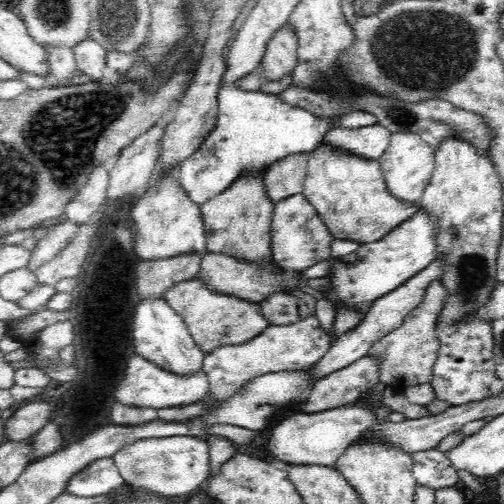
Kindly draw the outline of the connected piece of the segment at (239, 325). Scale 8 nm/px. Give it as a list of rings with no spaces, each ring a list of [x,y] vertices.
[[[198,277],[174,284],[174,288],[166,291],[163,297],[184,320],[192,338],[205,353],[221,346],[241,345],[262,334],[270,326],[268,318],[263,316],[260,303],[246,302],[238,297],[218,293]]]

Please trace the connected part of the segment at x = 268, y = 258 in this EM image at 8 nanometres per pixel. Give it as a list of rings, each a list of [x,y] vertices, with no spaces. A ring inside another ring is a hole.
[[[242,173],[224,192],[200,205],[207,239],[207,251],[228,254],[239,260],[254,261],[259,266],[272,264],[271,222],[275,204],[266,195],[264,175]]]

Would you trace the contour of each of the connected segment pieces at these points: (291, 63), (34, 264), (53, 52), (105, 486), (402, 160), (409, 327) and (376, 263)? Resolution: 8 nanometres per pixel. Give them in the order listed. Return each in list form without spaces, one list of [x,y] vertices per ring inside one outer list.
[[[284,24],[268,42],[259,69],[263,80],[276,82],[288,76],[296,68],[297,50],[298,37],[295,30],[291,24]]]
[[[68,219],[52,227],[32,250],[27,268],[31,272],[35,272],[46,265],[46,262],[58,256],[63,249],[66,249],[67,244],[70,244],[75,238],[74,234],[78,234],[78,226],[78,223]]]
[[[48,46],[44,51],[48,57],[50,70],[50,74],[46,77],[46,86],[72,85],[73,76],[78,70],[74,50],[63,46]]]
[[[112,457],[97,458],[72,476],[65,492],[74,496],[95,497],[112,493],[124,482]]]
[[[392,133],[389,147],[379,158],[383,177],[394,198],[404,202],[414,202],[420,206],[425,188],[430,184],[435,169],[435,148],[414,133]]]
[[[440,279],[432,281],[425,289],[420,305],[410,312],[404,323],[372,344],[372,348],[368,350],[368,355],[380,359],[379,383],[400,390],[405,390],[410,386],[431,383],[434,364],[440,350],[440,341],[435,333],[435,324],[436,319],[439,318],[444,309],[448,296],[450,293]]]
[[[418,209],[413,217],[398,224],[382,240],[361,244],[353,254],[330,259],[331,271],[326,278],[331,278],[331,286],[323,292],[336,308],[351,308],[359,314],[366,314],[374,300],[392,290],[398,290],[406,280],[410,280],[430,265],[437,256],[438,225],[436,217]]]

